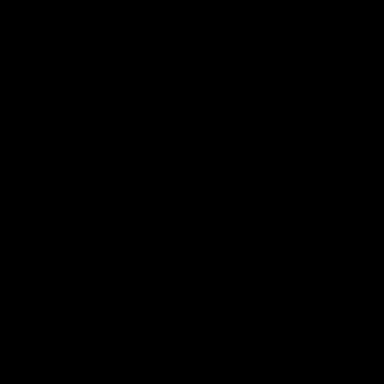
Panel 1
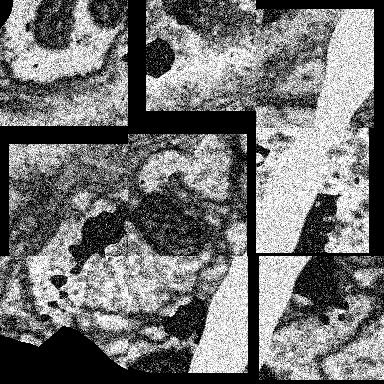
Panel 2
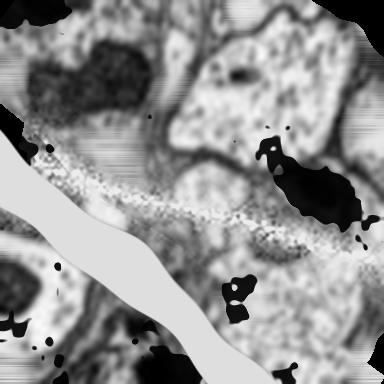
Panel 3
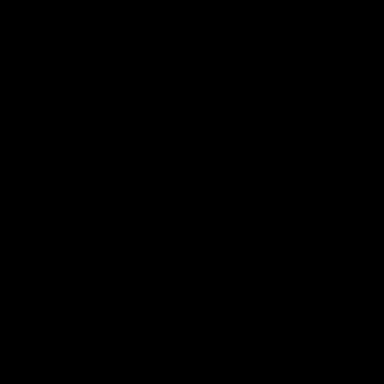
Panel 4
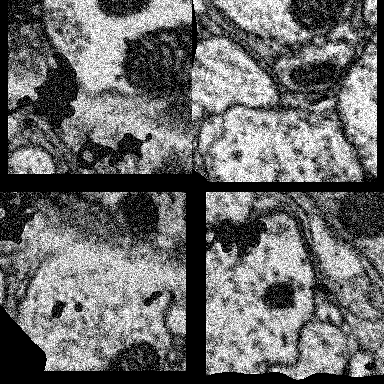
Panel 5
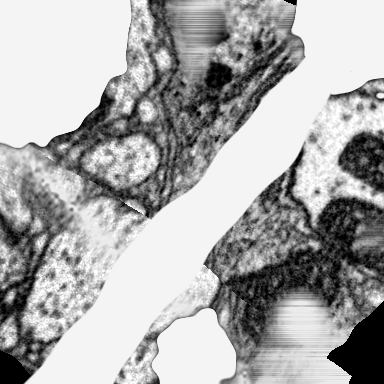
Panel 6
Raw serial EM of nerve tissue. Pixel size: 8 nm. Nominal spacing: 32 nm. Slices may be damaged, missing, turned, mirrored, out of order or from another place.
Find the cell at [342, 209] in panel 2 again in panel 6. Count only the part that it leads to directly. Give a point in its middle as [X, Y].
[99, 275]

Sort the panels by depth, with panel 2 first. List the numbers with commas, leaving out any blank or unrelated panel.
2, 6, 3, 5

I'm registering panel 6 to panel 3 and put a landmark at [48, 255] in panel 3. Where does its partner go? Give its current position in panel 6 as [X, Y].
[333, 184]

